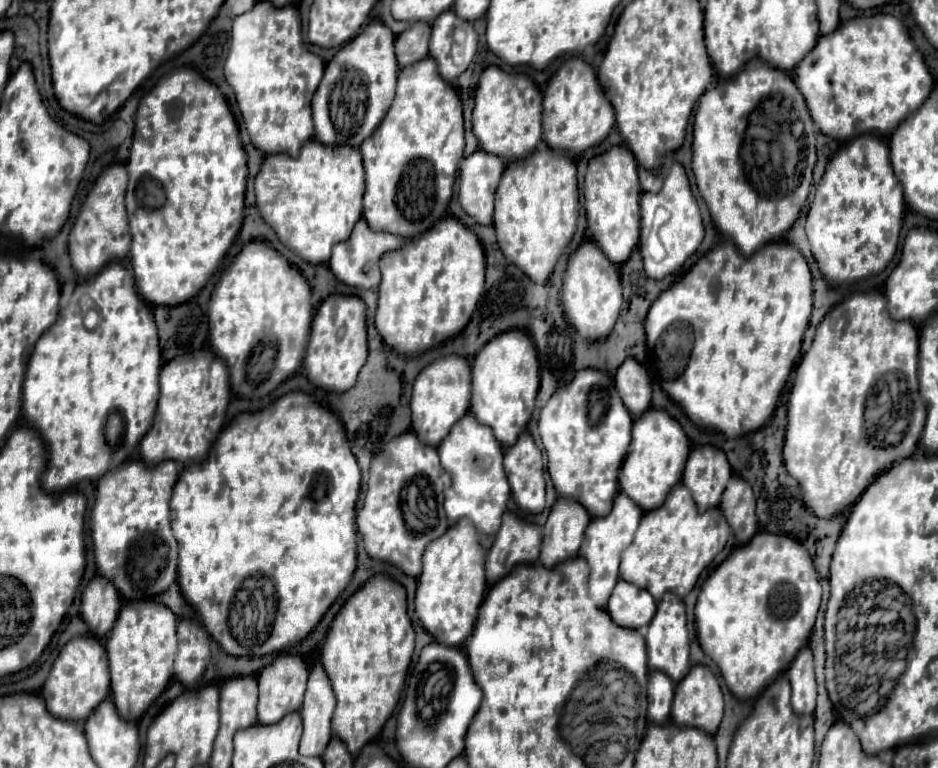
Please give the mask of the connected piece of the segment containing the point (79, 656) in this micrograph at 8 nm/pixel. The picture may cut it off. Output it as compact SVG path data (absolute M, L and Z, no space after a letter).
M90 634L72 638L58 654L40 690L48 712L62 720L86 720L88 714L108 696L108 656L104 646Z

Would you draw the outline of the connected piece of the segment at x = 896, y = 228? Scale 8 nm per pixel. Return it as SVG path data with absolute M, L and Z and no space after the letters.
M860 134L860 138L852 138L852 142L846 142L828 162L820 184L816 186L814 202L806 216L808 242L824 278L830 284L840 284L882 272L896 254L902 216L904 192L898 178L892 172L886 140L876 134Z

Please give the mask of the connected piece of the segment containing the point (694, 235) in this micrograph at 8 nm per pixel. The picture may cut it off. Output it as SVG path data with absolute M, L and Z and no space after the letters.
M674 162L664 186L656 194L644 194L640 198L640 237L638 251L644 260L644 270L650 278L662 280L666 274L676 272L700 246L704 238L704 224L698 202L692 196L686 170L680 162Z

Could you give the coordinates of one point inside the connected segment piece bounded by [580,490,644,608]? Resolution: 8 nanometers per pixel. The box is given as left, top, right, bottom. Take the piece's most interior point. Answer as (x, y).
(605, 539)

